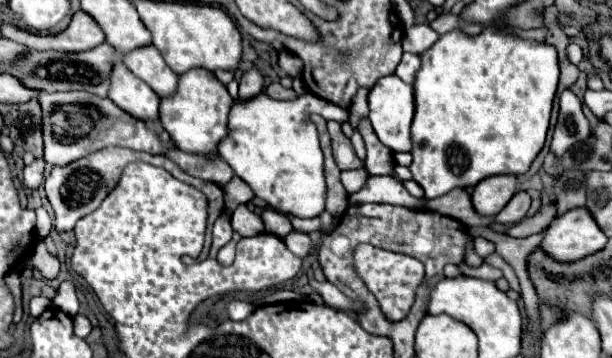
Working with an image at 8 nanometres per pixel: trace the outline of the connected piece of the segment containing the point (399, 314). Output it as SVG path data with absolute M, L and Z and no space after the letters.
M358 245L354 249L354 261L352 261L358 277L364 281L364 285L376 293L378 305L388 321L400 321L408 315L412 301L414 301L414 291L424 281L424 265L416 261L414 257L400 255L400 253L390 253L372 245Z

